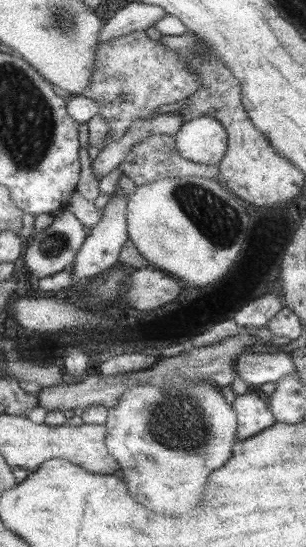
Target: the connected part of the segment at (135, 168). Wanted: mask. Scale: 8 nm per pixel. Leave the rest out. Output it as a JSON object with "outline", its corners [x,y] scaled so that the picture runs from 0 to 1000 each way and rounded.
{"outline":[[[497,247],[474,250],[467,258],[422,271],[418,285],[408,285],[405,298],[386,307],[399,322],[428,325],[448,344],[464,336],[497,335],[520,325],[592,325],[611,322],[650,322],[680,327],[716,327],[712,303],[676,303],[637,300],[627,294],[592,287],[575,271],[575,252],[559,247]]]}

